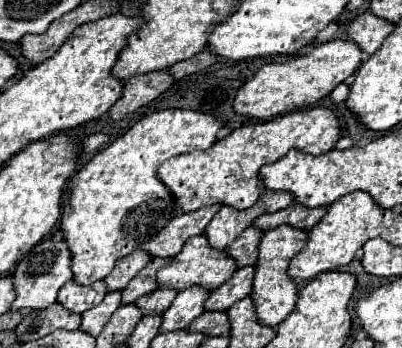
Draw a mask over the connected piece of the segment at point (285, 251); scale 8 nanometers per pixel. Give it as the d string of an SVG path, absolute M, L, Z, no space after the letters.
M293 225L275 227L263 235L261 245L259 245L259 261L255 265L257 275L253 279L253 293L251 293L251 299L253 299L255 309L257 309L257 317L263 325L277 327L289 313L295 311L299 289L297 289L297 283L293 279L289 279L287 269L289 269L289 261L299 251L303 251L307 243L309 243L309 233L301 231Z

